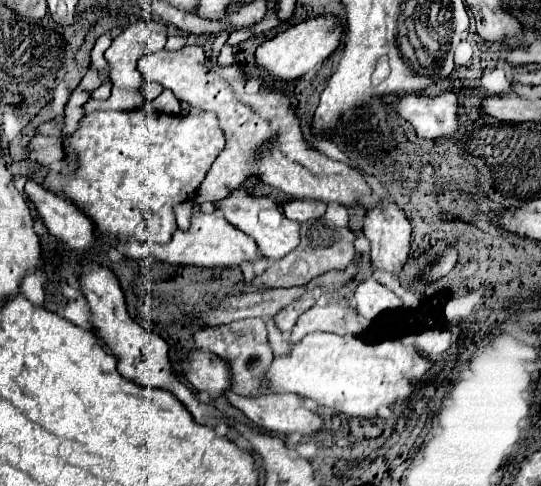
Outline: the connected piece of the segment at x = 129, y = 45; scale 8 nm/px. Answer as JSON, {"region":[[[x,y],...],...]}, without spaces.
{"region":[[[152,17],[138,19],[128,29],[124,29],[104,53],[106,61],[110,63],[109,76],[112,81],[112,95],[108,101],[88,101],[84,105],[84,111],[90,113],[96,109],[136,109],[136,107],[144,105],[146,97],[142,95],[142,85],[146,83],[146,79],[138,71],[136,63],[142,55],[146,55],[150,51],[160,51],[164,47],[164,43],[166,43],[166,25],[160,19],[152,19]]]}

